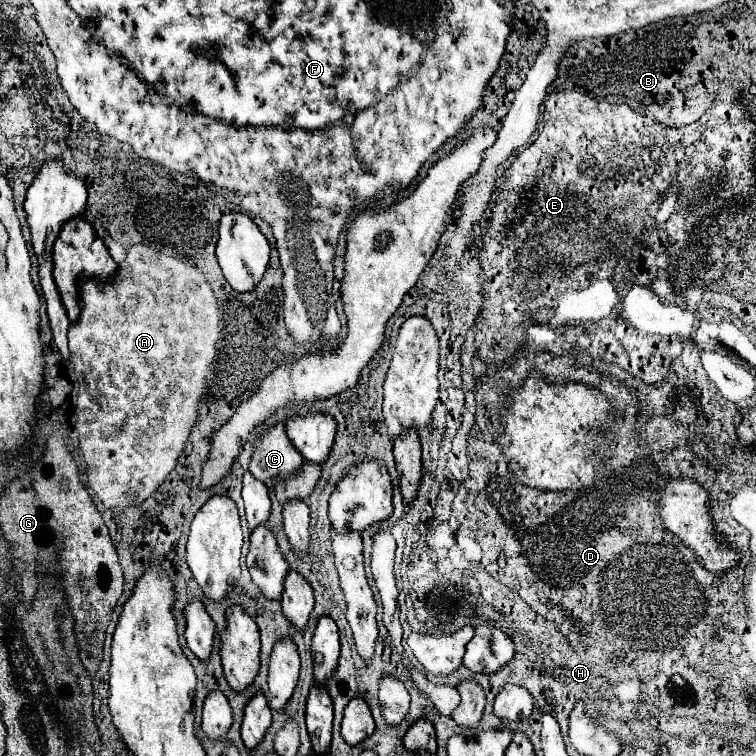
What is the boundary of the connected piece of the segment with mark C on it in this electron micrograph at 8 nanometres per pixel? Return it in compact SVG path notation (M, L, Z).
M276 424L256 442L250 472L268 488L274 488L280 480L294 476L302 464L304 458L290 444L284 424Z

